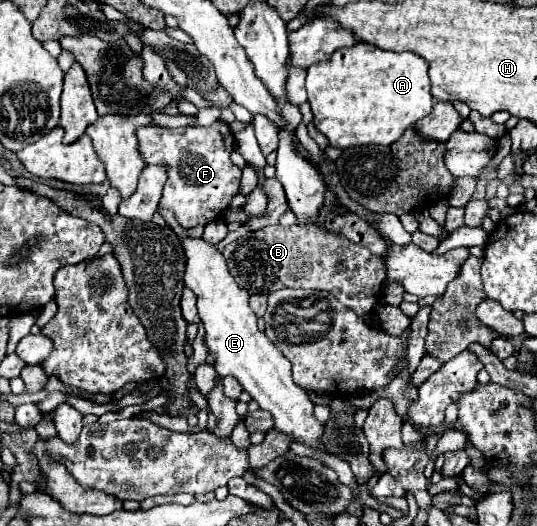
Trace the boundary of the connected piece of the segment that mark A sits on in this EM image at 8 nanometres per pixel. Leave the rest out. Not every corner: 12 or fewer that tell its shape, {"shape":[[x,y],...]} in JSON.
{"shape":[[359,42],[307,70],[333,148],[393,144],[431,112],[429,64]]}

